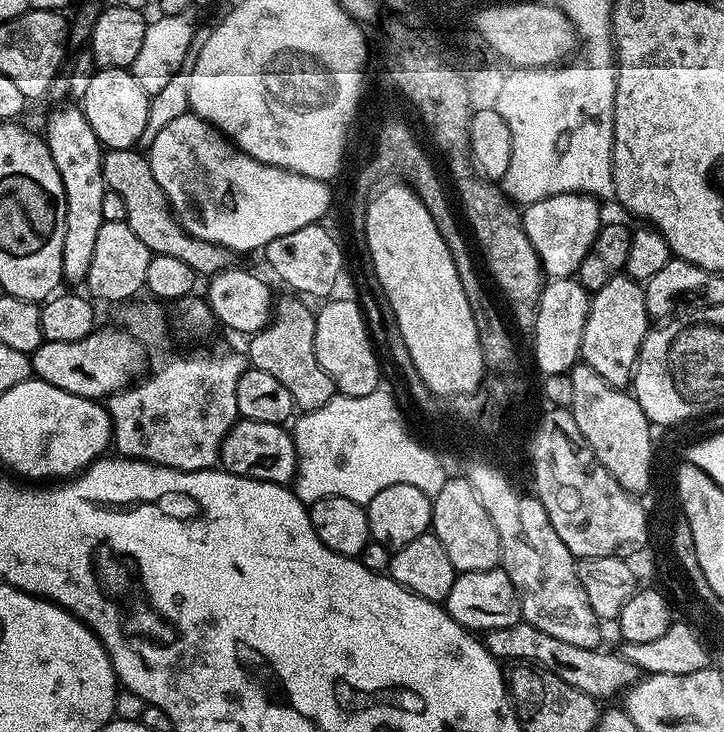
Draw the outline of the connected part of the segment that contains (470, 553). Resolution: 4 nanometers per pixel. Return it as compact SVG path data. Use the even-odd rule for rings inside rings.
M453 475L432 501L432 526L430 531L436 535L438 542L446 549L450 562L457 573L490 570L500 564L500 539L490 514L476 497L472 483L463 475Z

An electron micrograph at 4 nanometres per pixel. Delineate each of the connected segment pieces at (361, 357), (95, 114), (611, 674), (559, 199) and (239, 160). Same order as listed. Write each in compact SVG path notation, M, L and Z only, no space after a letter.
M352 300L323 301L321 308L315 309L316 325L314 326L314 354L318 358L318 366L330 374L337 393L342 396L365 396L377 391L380 384L380 364L376 361L376 348L372 345L372 336L368 333L368 324L364 321L364 312Z
M102 68L93 74L82 99L82 107L86 122L90 122L94 134L105 149L135 149L148 128L148 100L150 93L138 86L138 78L134 78L129 69Z
M521 622L514 626L502 626L482 636L486 650L494 659L507 662L523 662L538 668L545 668L550 674L558 674L562 682L570 682L574 690L582 690L582 694L590 694L598 702L605 702L611 696L619 697L628 691L642 673L634 662L630 662L619 652L604 652L603 647L583 648L570 646L570 642L562 642L562 638L550 638L533 624Z
M567 192L539 200L523 209L524 229L544 267L545 277L568 278L579 273L582 258L586 258L602 227L600 208L596 204L599 203L593 197Z
M187 115L174 117L153 138L152 149L146 152L150 170L154 170L154 178L168 195L172 213L185 232L198 240L220 244L229 253L236 254L252 252L255 248L256 251L263 250L270 242L274 242L274 238L282 238L282 234L294 234L294 230L302 230L302 226L323 221L323 216L332 204L329 185L325 181L258 162L229 142L201 116Z

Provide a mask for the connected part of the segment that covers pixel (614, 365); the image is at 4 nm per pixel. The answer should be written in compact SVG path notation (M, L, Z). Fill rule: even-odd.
M621 274L610 278L602 290L591 293L586 318L586 330L582 334L580 355L606 382L616 388L624 388L631 381L636 366L636 353L645 334L650 331L650 317L644 301L644 284Z

